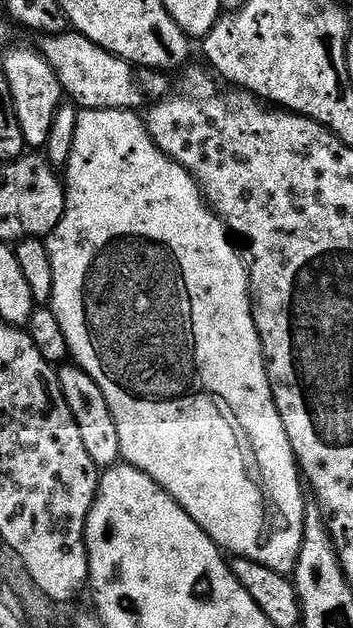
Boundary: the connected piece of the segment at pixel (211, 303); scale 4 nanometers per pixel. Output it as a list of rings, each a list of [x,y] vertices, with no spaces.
[[[87,108],[81,112],[75,130],[75,146],[69,155],[69,163],[63,168],[65,213],[47,240],[51,270],[55,274],[51,301],[53,313],[59,318],[59,326],[63,326],[63,334],[67,334],[72,363],[91,374],[91,378],[95,378],[95,386],[103,390],[103,398],[107,398],[111,418],[115,418],[115,430],[119,430],[124,463],[132,464],[155,478],[155,482],[167,489],[179,506],[183,506],[183,510],[187,510],[187,514],[203,526],[218,548],[228,550],[233,556],[251,558],[263,566],[271,566],[271,570],[276,572],[292,573],[297,566],[297,555],[301,553],[305,533],[306,489],[297,455],[293,453],[293,443],[273,401],[269,371],[265,369],[265,351],[261,348],[261,336],[257,332],[246,261],[231,239],[225,221],[209,207],[193,175],[175,163],[166,152],[159,150],[146,121],[137,116],[140,115],[136,111],[124,108]]]

